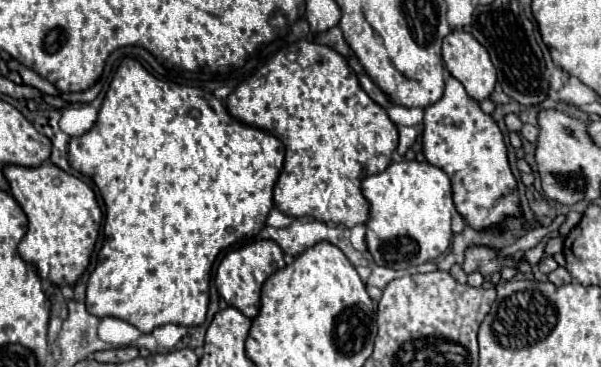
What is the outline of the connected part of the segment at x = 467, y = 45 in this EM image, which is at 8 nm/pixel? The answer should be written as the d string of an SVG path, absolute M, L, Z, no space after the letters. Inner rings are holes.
M451 31L443 39L443 63L473 99L483 101L493 93L495 67L487 49L471 33Z

